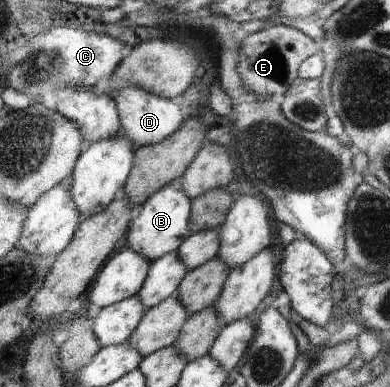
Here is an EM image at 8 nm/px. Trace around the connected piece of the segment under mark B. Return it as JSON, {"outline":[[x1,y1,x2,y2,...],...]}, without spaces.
{"outline":[[171,186,161,188,142,205,139,215,133,219,124,248,140,253,150,262,175,252,191,235,189,229,191,213,192,200,188,194]]}

